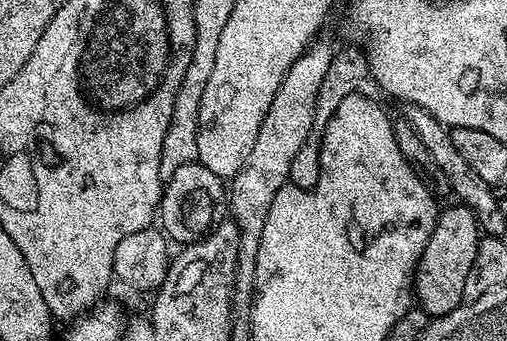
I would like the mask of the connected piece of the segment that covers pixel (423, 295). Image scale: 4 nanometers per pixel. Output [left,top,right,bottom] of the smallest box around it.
[414,204,480,319]

